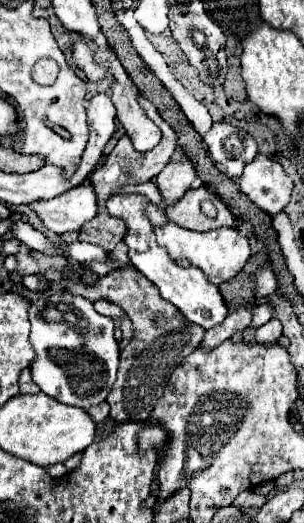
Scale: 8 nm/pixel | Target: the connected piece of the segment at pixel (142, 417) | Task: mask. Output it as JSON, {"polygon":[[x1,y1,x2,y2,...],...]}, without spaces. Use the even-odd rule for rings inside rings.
{"polygon":[[134,267,114,269,108,275,100,277,96,285,84,285,80,279,64,279,58,269,46,271,50,283,62,285,70,293,78,293,88,301,106,299,120,305,134,323,134,339,120,353,118,379,106,399,110,405,110,417,114,423,144,423,154,411,158,399,164,395,172,371,200,345,204,329,196,323,190,323,172,303,166,303,160,297,160,291],[126,303,132,303,130,307]]}

